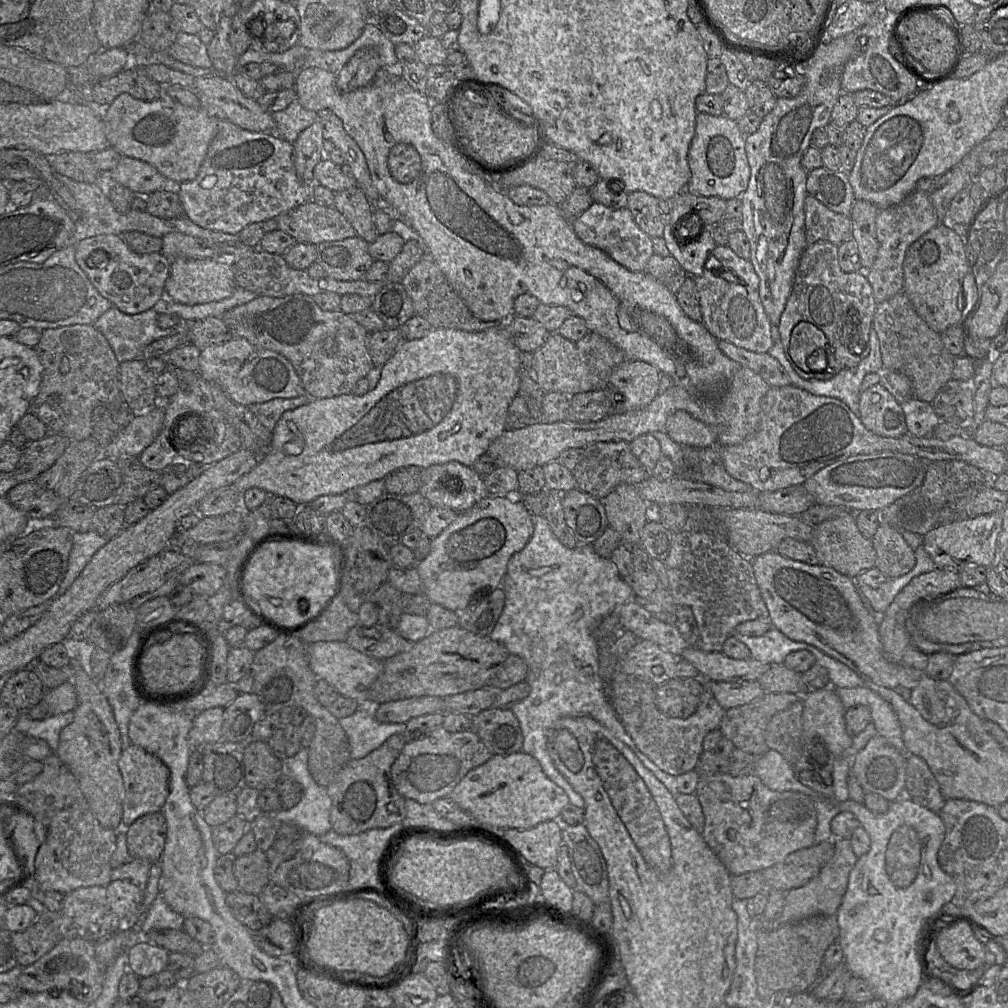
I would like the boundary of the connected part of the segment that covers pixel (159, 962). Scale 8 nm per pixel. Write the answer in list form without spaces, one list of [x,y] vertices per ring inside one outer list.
[[[141,938],[128,949],[128,970],[139,978],[157,975],[166,969],[169,951]]]

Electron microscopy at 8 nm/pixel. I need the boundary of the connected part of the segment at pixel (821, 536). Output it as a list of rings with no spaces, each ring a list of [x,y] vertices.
[[[842,513],[813,527],[809,543],[814,548],[821,565],[831,567],[840,574],[854,579],[859,574],[875,568],[876,552],[871,540],[863,537],[858,530],[852,513]]]

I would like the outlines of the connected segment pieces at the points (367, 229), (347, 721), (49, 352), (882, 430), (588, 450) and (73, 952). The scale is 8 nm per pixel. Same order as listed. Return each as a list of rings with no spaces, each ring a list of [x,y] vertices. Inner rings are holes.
[[[357,187],[334,192],[334,207],[349,221],[357,236],[369,244],[379,236],[372,218],[373,207]]]
[[[367,705],[361,706],[352,715],[338,719],[339,724],[345,731],[348,737],[350,746],[350,759],[360,759],[365,757],[371,751],[381,746],[393,734],[403,734],[406,729],[406,724],[399,723],[380,723],[373,714],[371,707]]]
[[[76,324],[42,330],[35,350],[43,372],[39,392],[28,412],[41,420],[50,433],[63,435],[70,441],[88,439],[92,434],[93,410],[99,405],[117,410],[125,401],[119,389],[120,363],[110,344],[93,325]],[[51,394],[60,396],[58,407],[47,403]]]
[[[882,383],[861,391],[858,416],[863,425],[876,435],[897,438],[907,433],[900,403]]]
[[[625,441],[597,442],[581,450],[580,459],[572,474],[577,489],[599,500],[603,500],[620,484],[637,485],[651,475]]]
[[[63,938],[36,962],[22,968],[15,987],[19,991],[33,993],[68,991],[71,996],[93,1005],[101,994],[105,971],[96,959],[92,942],[81,938]]]

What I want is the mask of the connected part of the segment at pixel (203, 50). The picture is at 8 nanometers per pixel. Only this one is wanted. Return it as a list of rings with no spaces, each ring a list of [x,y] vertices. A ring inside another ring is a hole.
[[[179,31],[175,41],[166,52],[173,58],[192,66],[212,67],[208,56],[208,45],[202,42],[198,34]]]

